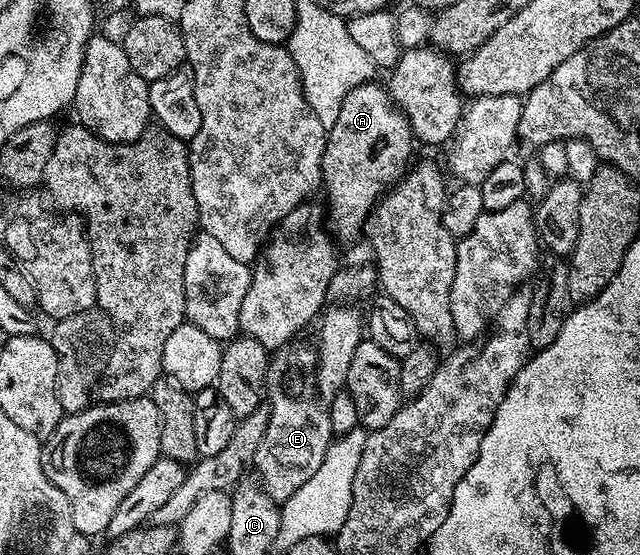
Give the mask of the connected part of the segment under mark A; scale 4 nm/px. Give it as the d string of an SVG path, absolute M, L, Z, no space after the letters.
M364 82L349 92L342 102L338 120L324 139L320 165L322 190L328 193L331 233L341 243L359 234L361 237L376 203L408 173L413 161L414 135L410 124L392 101L387 85L380 83L379 86L377 82Z

